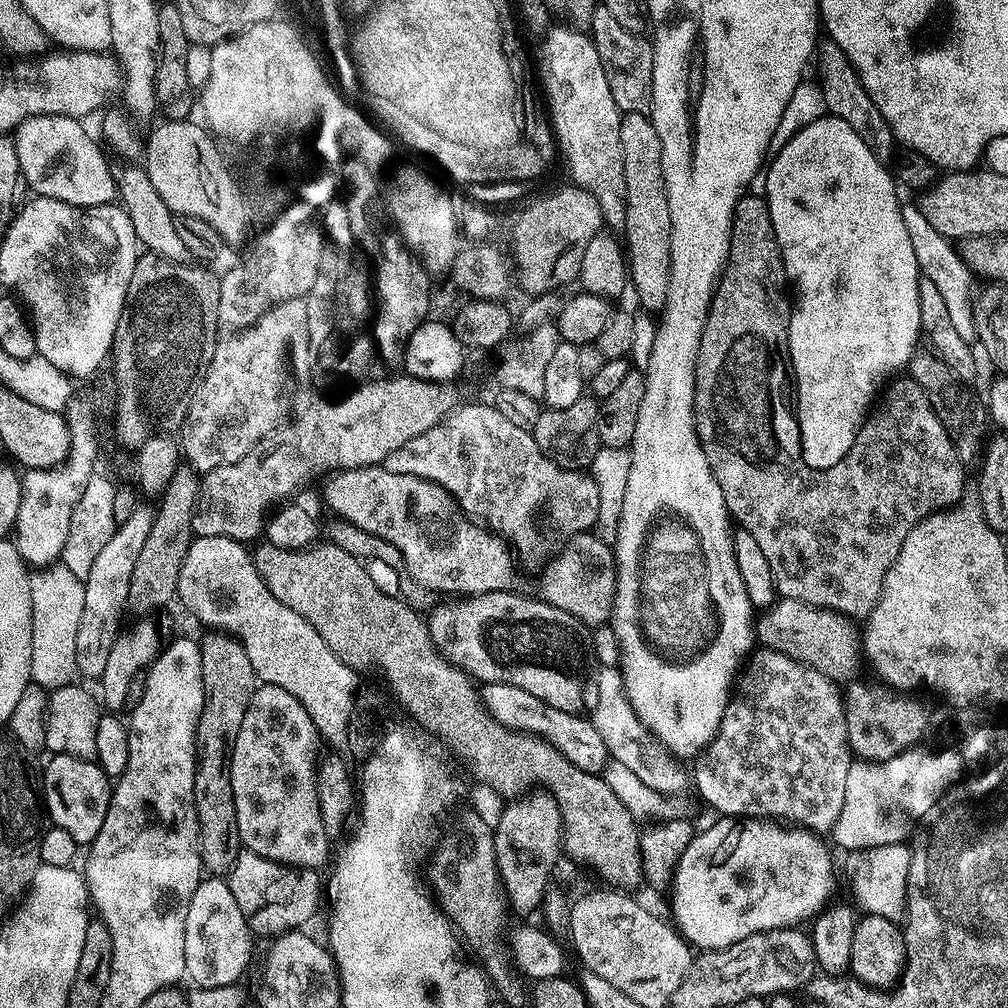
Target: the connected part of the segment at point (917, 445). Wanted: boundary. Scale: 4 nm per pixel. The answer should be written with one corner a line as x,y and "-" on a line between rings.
752,195
741,196
732,211
732,237
728,259
724,262
724,271
717,279
712,293
712,304
704,320
702,338
696,355
696,389
692,407
692,413
696,415
696,433
702,450
706,454
706,462
710,462
710,470
718,486
722,486
722,498
728,507
729,517
739,527
744,528
746,534
751,534
758,541
762,554
766,554
766,562
770,562
770,574
776,583
777,593
785,600
797,600
808,604
811,608
823,608
841,614
849,614
848,612
867,614
872,612
876,603
880,601
884,579
890,566
894,566
894,558
898,558
898,550
902,550
902,542
906,542
906,534
910,534
910,530
914,530
916,524
933,513
951,509
959,504
960,497
966,492
964,488
966,468
960,463
938,414
934,414
934,406
930,398
922,390
922,386
918,386
918,382
910,378
896,378
887,385
882,399
873,407
868,419
860,427
859,434
854,438
854,446
846,454
846,458
842,458
842,462
826,470
806,466
806,462
800,456
800,423
796,421
794,411
794,377
792,355
788,345
794,300
790,295
790,281
784,272
782,254
778,246
778,238
774,234
774,222
770,218
768,202
763,195

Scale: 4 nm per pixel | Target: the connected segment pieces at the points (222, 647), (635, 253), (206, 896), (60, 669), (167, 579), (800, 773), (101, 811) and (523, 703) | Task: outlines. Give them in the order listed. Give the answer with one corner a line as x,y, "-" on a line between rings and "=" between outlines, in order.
208,630
199,645
204,705
196,727
194,802
200,827
200,857
209,873
226,874
242,851
238,810
234,810
234,790
230,786
232,751
258,681
254,666
250,666
250,657
235,636
224,630
=
627,112
620,120
622,139
623,177
626,183
624,195
624,222
622,225
623,243
626,245
626,263
630,277
631,291
636,291
640,304
648,312
663,313
669,305
672,274
672,223
670,222
670,202
666,194
664,171
662,170
662,144
658,130
654,129
647,113
=
201,879
194,890
194,898
190,898
190,914
186,914
184,970
187,979
192,979
196,988
236,984
252,960
252,939
254,933
242,910
238,910
238,902
234,902
234,894
230,894
227,879
=
58,562
33,575
30,579
32,603
32,637
30,638
30,670
32,683
51,690
77,683
80,671
74,651
78,638
78,625
82,623
82,606
86,606
86,590
79,580
=
181,466
174,474
174,478
170,478
166,489
168,497
161,504
160,510
154,514
150,534
138,554
138,562
134,562
134,574
130,574
130,590
126,605
129,613
137,612
138,615
144,616
147,612
156,612
159,608
166,607
171,600
177,599
178,576
182,574
182,562
186,562
186,550
190,550
194,539
192,512
196,508
196,499
200,493
200,481
201,477
187,466
=
761,647
751,653
750,659
743,665
742,671
735,681
734,691
731,693
728,710
724,713
720,729
716,732
714,739
708,743
708,747
695,757
696,769
691,769
690,772
690,780
694,788
700,791
701,798
714,811
720,812
716,814
724,818
767,818
772,822
789,820
790,823
794,824
792,826
799,826
812,834
831,833
835,829
838,818
842,814
842,802
846,798
846,774
852,769
854,757
848,746
842,692
839,687
836,689
832,684
835,683
829,677
823,676
818,670
814,670
808,664
800,664
796,660
791,660
781,652
=
53,755
51,759
52,761
42,768
42,791
47,815
55,827
66,830
66,834
74,838
76,845
91,845
98,830
102,830
102,822
106,822
113,781
103,772
96,760
57,755
=
485,684
482,688
484,704
487,705
493,717
502,722
507,728
514,728
519,732
530,732
535,736
542,736
566,754
578,770
603,773
610,763
610,757
606,750
606,742
602,742
602,734
592,725
591,719
583,715
554,710
554,706
546,706
542,698
534,698
527,690
519,686
506,686
505,684

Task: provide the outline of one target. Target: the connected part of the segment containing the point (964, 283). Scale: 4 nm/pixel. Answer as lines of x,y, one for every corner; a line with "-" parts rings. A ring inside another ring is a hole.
901,203
900,213
902,222
906,222
906,230
910,233
910,242
914,246
914,258
918,258
920,275
925,280
934,282
934,287
940,292
941,297
950,313
950,318
954,325
954,330
958,330
961,338
966,338
969,342
976,340
974,318
972,317
972,300
974,295
974,285
972,286
973,273
967,264
964,263
957,245
953,241
947,240
930,222
926,222
926,214
915,203

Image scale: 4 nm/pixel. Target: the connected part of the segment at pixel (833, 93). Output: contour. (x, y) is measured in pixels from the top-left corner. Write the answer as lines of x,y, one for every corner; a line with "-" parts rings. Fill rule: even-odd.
824,38
818,44
818,60
819,56
820,68
824,71
822,87
828,112
842,118
842,122
847,122
850,130
854,130
854,134
858,134
858,138
862,138
862,142
866,142
866,146
870,146
870,150
879,160
891,161
893,159
892,148
897,147
896,136
890,130
886,118
882,118
878,106
874,106
870,94
866,94
866,90
862,86
854,66
846,58
846,54
834,41

